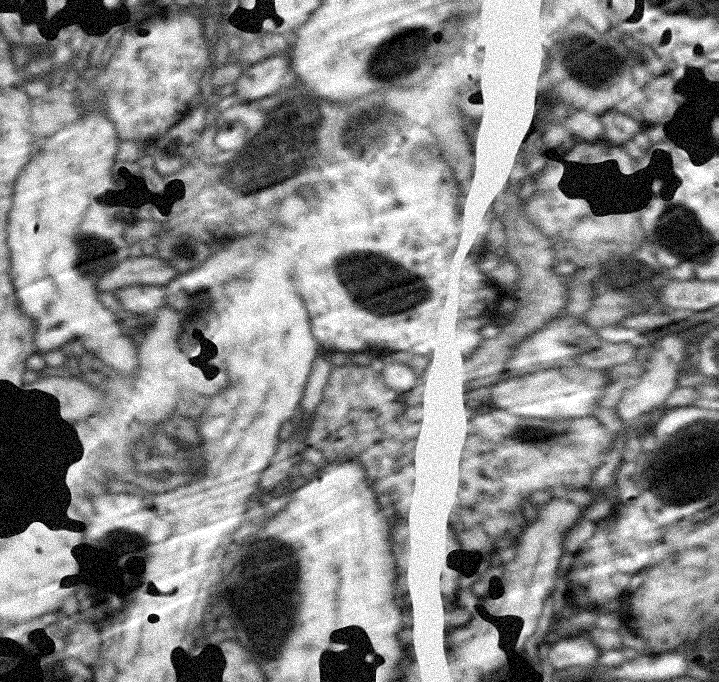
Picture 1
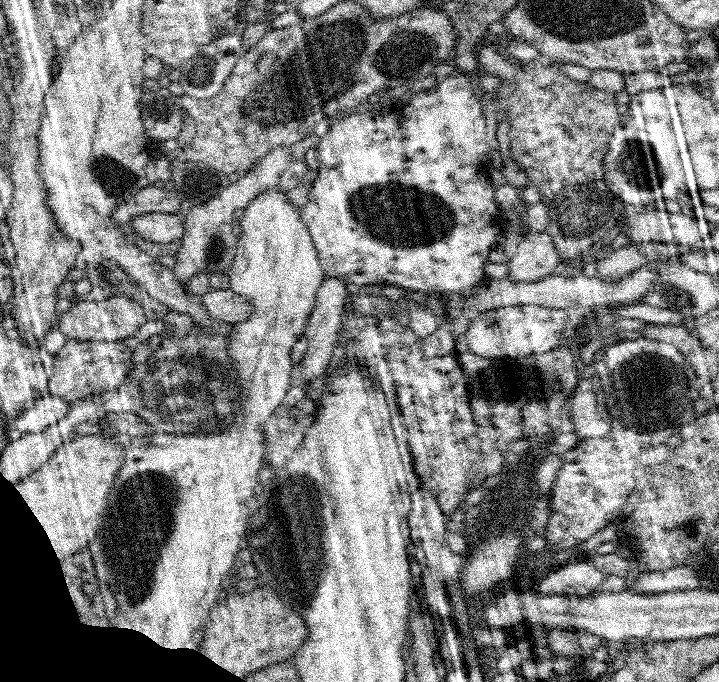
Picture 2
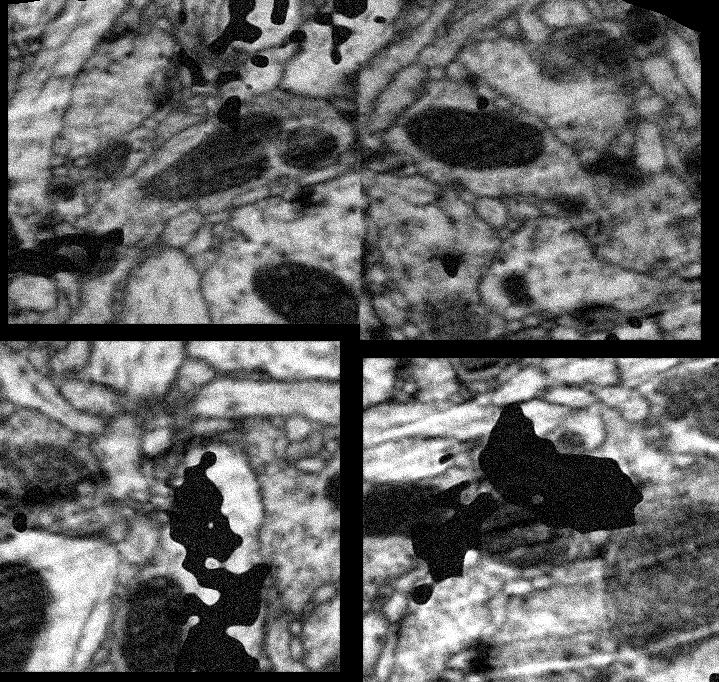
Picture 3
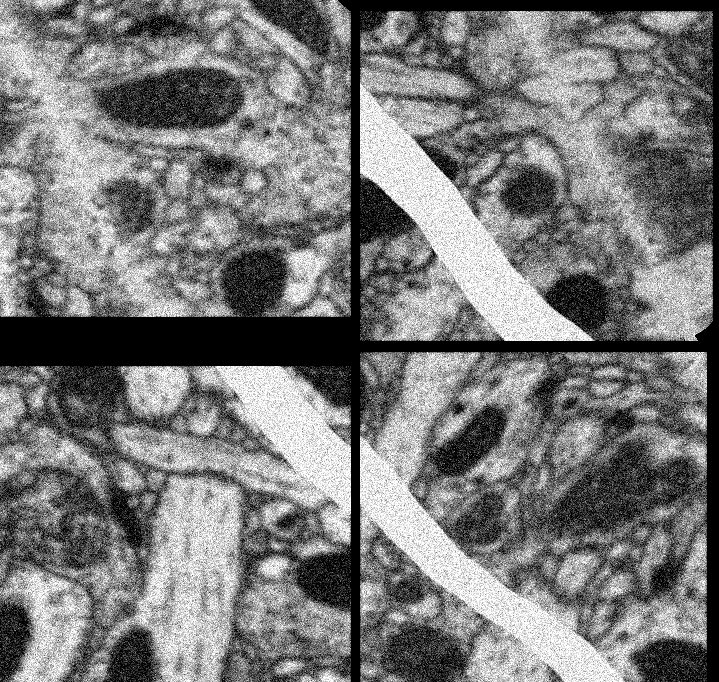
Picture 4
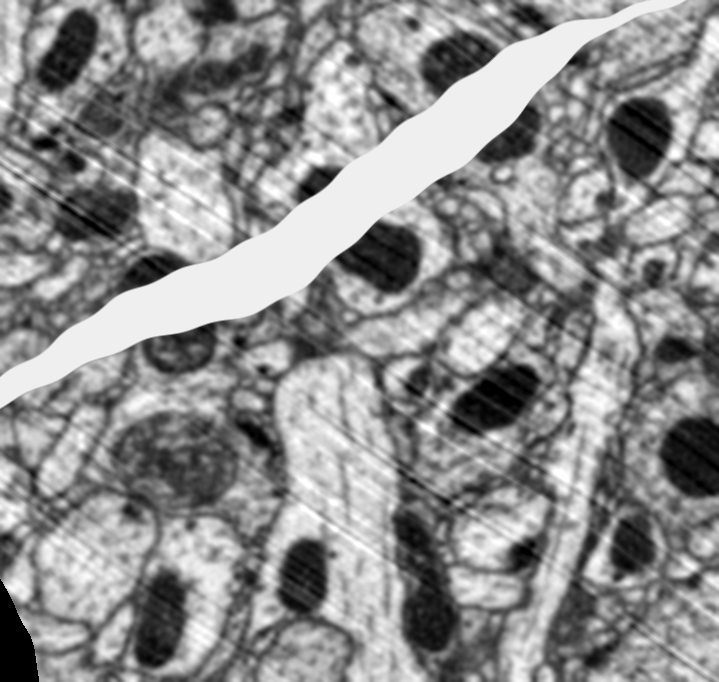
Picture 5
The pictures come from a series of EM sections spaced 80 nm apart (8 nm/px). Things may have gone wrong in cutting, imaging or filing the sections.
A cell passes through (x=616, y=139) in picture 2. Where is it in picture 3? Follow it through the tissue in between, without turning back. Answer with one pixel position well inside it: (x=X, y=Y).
(x=546, y=269)

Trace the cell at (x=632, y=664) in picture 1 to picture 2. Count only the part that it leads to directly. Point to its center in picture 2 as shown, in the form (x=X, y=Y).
(x=677, y=579)

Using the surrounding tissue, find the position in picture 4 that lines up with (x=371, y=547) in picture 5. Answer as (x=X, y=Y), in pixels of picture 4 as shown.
(x=193, y=681)

